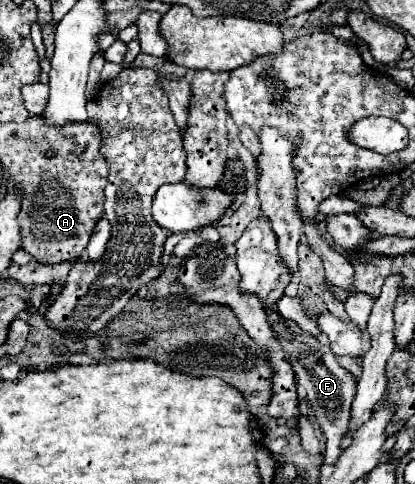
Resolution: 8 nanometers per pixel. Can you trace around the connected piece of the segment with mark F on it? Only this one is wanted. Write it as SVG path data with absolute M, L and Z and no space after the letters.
M280 319L274 323L274 331L282 341L290 341L292 343L292 357L290 363L294 367L296 373L296 381L298 385L302 385L306 389L306 399L310 403L314 421L320 425L324 437L326 437L326 451L324 451L324 463L334 463L336 455L340 455L340 443L342 437L348 431L348 421L350 421L350 407L356 395L356 383L358 379L344 369L338 361L336 355L332 353L332 349L326 343L320 343L314 335L310 333L290 333L290 329L286 329L286 323Z

